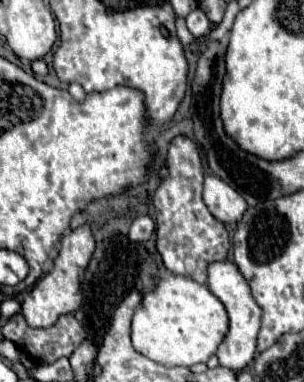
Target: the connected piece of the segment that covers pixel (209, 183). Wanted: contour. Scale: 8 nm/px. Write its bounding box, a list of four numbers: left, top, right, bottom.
[203,173,247,223]

